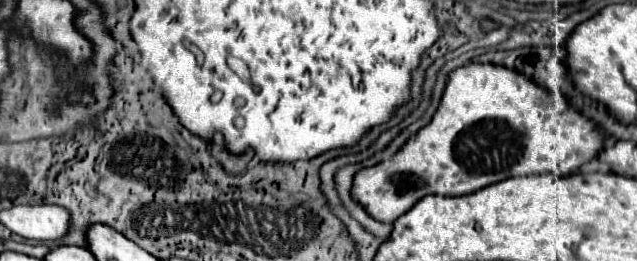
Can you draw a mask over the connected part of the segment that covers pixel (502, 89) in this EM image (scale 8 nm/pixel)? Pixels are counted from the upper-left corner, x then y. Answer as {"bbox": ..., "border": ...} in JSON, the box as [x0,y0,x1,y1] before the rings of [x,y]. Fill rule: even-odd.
{"bbox":[351,64,603,224],"border":[[[467,64],[449,74],[439,108],[425,128],[415,132],[397,154],[375,166],[357,170],[353,176],[351,198],[363,206],[373,220],[391,224],[427,194],[463,196],[511,176],[545,172],[567,176],[573,174],[581,164],[595,158],[601,148],[603,134],[593,122],[575,112],[563,94],[549,94],[523,74],[517,74],[505,66]]]}

